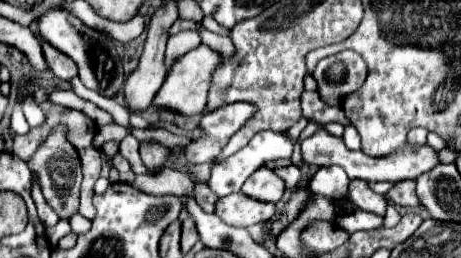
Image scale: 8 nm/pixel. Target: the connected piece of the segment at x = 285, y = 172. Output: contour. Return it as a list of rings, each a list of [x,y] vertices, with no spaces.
[[[287,165],[287,167],[277,167],[277,175],[285,181],[287,189],[295,189],[297,185],[301,185],[304,180],[304,174],[299,167],[295,165]]]

